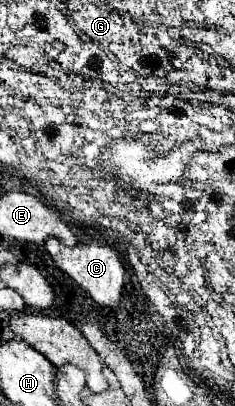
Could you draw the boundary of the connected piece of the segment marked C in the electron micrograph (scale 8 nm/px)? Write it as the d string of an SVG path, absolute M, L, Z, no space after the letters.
M48 238L44 242L48 254L56 262L60 270L64 270L82 290L86 290L94 302L100 306L118 306L124 288L124 268L120 262L120 254L112 246L100 244L76 244L72 248L60 244L56 238Z

